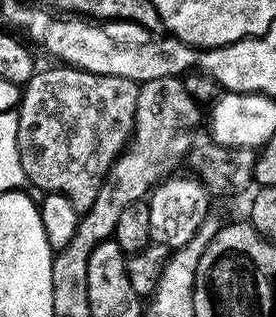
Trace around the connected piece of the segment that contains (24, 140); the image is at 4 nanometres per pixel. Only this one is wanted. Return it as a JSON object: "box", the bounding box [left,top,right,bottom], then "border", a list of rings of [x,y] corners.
{"box":[18,67,138,214],"border":[[[72,67],[45,69],[34,72],[32,79],[24,85],[18,112],[18,155],[30,186],[46,194],[58,193],[74,204],[79,214],[87,212],[107,171],[115,163],[133,135],[135,103],[138,82],[122,77],[108,77],[88,73]]]}

